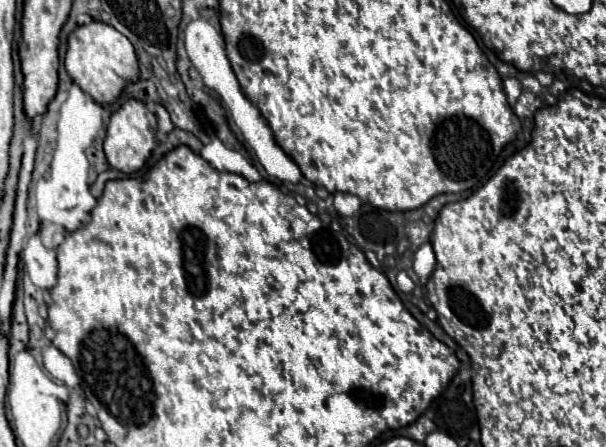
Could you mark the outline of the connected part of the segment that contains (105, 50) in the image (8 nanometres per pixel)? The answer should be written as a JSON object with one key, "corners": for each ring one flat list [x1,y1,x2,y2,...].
{"corners":[[93,21,89,25,81,25,69,35,69,47,65,57,65,69,71,79,97,101,99,105,111,105,119,99,127,83,135,83,139,79,139,63,133,45,125,35,107,23]]}

